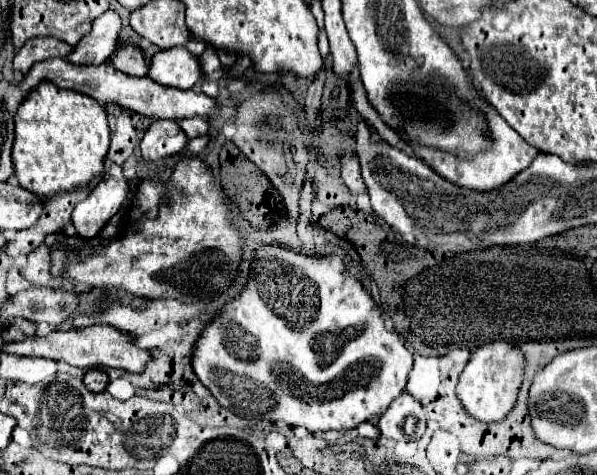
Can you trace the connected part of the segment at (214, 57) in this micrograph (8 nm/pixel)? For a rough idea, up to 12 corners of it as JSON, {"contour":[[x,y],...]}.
{"contour":[[214,49],[198,57],[202,77],[208,79],[220,69],[220,59]]}

